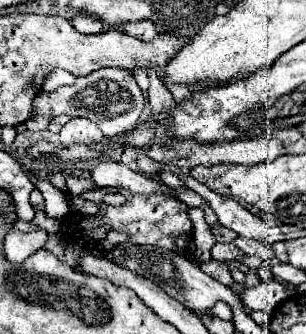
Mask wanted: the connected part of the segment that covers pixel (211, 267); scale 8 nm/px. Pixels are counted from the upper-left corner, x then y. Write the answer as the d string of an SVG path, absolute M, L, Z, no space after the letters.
M210 259L208 263L202 263L200 269L202 269L206 275L210 275L212 279L220 281L222 285L226 285L226 287L232 287L232 285L234 285L234 279L230 277L230 271L228 271L226 263L220 263L220 261Z

